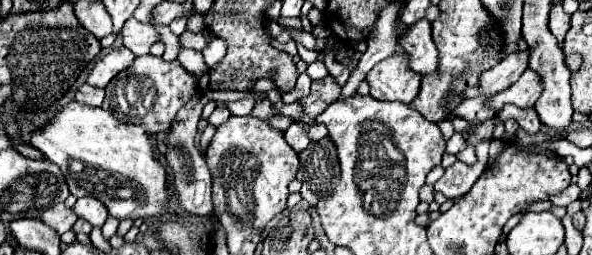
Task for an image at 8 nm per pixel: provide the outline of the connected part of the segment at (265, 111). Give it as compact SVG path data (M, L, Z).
M265 99L263 102L257 104L250 113L252 117L258 117L262 120L267 120L267 118L277 114L279 113L273 108L268 99Z

